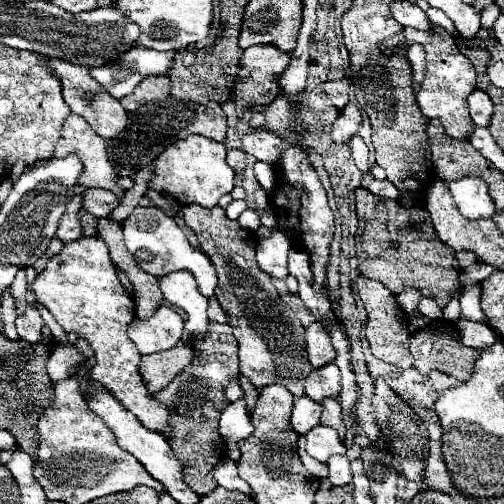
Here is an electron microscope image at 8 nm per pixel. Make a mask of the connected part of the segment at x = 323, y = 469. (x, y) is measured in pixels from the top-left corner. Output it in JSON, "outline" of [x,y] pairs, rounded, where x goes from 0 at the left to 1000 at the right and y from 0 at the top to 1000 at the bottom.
{"outline":[[[593,865],[593,869],[589,869],[589,893],[593,893],[593,909],[597,909],[597,917],[605,921],[605,929],[609,929],[621,944],[629,944],[629,948],[645,948],[645,944],[649,944],[649,921],[629,917],[625,909],[617,909],[617,905],[605,897],[601,865]]]}

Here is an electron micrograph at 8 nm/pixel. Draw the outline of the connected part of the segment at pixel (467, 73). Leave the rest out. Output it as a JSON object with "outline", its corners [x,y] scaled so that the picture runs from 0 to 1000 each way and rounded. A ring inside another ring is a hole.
{"outline":[[[859,50],[855,63],[859,63],[857,69],[839,60],[823,60],[823,56],[800,56],[796,67],[764,75],[756,83],[756,99],[764,103],[764,111],[788,111],[792,107],[792,111],[808,115],[808,99],[812,99],[815,87],[843,91],[843,99],[847,99],[847,111],[843,111],[847,143],[843,143],[843,159],[835,163],[835,171],[823,183],[831,218],[847,234],[871,234],[883,262],[895,274],[931,278],[935,266],[942,262],[942,246],[935,242],[935,230],[931,230],[927,190],[946,175],[942,133],[927,113],[915,107],[905,91],[903,77],[887,60]]]}

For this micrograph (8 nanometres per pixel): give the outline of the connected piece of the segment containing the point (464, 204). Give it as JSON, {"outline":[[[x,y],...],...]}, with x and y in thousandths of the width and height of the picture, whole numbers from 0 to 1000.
{"outline":[[[923,349],[911,357],[891,361],[891,377],[907,401],[911,421],[923,433],[950,437],[974,433],[982,425],[982,401],[970,385],[966,361],[950,349]]]}

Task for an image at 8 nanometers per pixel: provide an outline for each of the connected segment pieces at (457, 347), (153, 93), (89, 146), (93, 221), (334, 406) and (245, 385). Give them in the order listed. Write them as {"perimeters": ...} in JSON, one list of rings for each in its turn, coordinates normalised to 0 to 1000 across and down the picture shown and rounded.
{"perimeters":[[[[859,635],[851,647],[843,647],[839,655],[823,659],[812,675],[812,694],[815,694],[815,706],[823,710],[823,730],[835,738],[835,742],[851,742],[851,734],[871,734],[871,738],[883,738],[883,742],[895,742],[903,746],[907,754],[915,758],[927,758],[938,742],[938,726],[942,726],[942,714],[950,710],[954,694],[946,690],[927,690],[927,687],[915,687],[915,671],[911,671],[911,655],[899,639],[891,635]]],[[[319,147],[319,151],[296,151],[288,155],[268,179],[264,187],[248,190],[240,198],[240,206],[248,210],[248,218],[268,218],[276,206],[288,202],[304,202],[312,194],[331,194],[339,183],[339,155],[335,147]]],[[[137,226],[125,254],[121,254],[121,270],[109,286],[109,310],[113,313],[129,313],[133,306],[153,306],[169,329],[165,345],[157,349],[157,365],[165,373],[212,373],[212,377],[224,377],[224,385],[232,385],[236,393],[244,393],[248,377],[232,365],[232,345],[212,313],[212,294],[208,294],[208,278],[200,270],[188,266],[188,258],[169,242],[169,234],[153,230],[153,226]]],[[[157,417],[157,437],[161,437],[161,448],[165,448],[165,468],[192,468],[192,440],[196,433],[188,433],[185,425],[169,421],[169,417]]],[[[645,790],[645,798],[637,798],[641,817],[637,817],[637,841],[641,845],[657,845],[673,857],[673,869],[685,865],[685,841],[677,837],[677,802],[665,790]]],[[[478,746],[474,750],[474,762],[478,762],[478,770],[482,770],[482,778],[486,778],[486,798],[490,798],[490,813],[494,817],[502,817],[502,810],[506,810],[506,798],[510,798],[514,788],[514,774],[494,758],[494,750],[486,750],[486,746]]]]}

